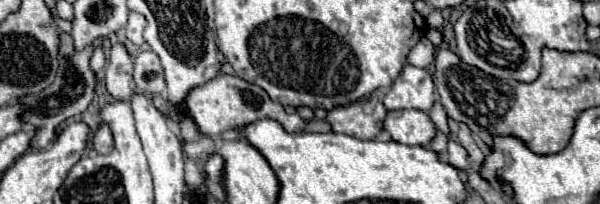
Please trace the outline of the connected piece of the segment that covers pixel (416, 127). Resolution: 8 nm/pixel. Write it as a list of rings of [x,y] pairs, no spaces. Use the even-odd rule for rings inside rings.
[[[393,110],[387,112],[383,128],[399,144],[427,146],[435,136],[435,124],[421,110]]]

